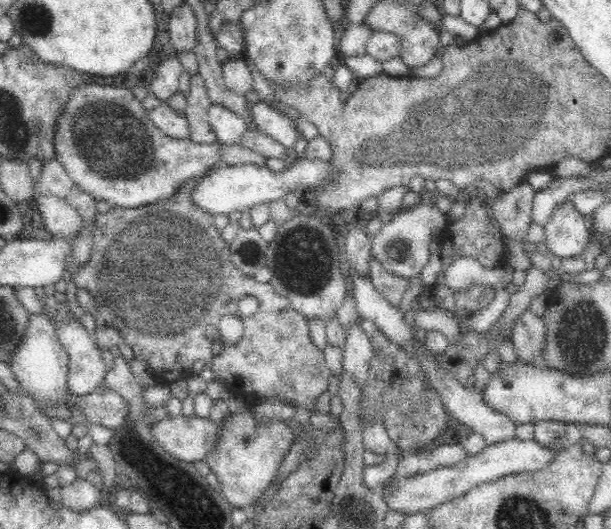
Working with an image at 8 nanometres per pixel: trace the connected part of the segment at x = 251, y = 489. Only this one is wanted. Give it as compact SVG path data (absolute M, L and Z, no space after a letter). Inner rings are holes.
M251 410L236 413L232 411L228 419L223 419L224 429L219 441L211 452L205 456L205 463L215 473L220 483L222 496L231 507L249 509L259 499L277 475L279 465L285 459L285 451L289 449L291 432L284 421L269 421L262 425Z

